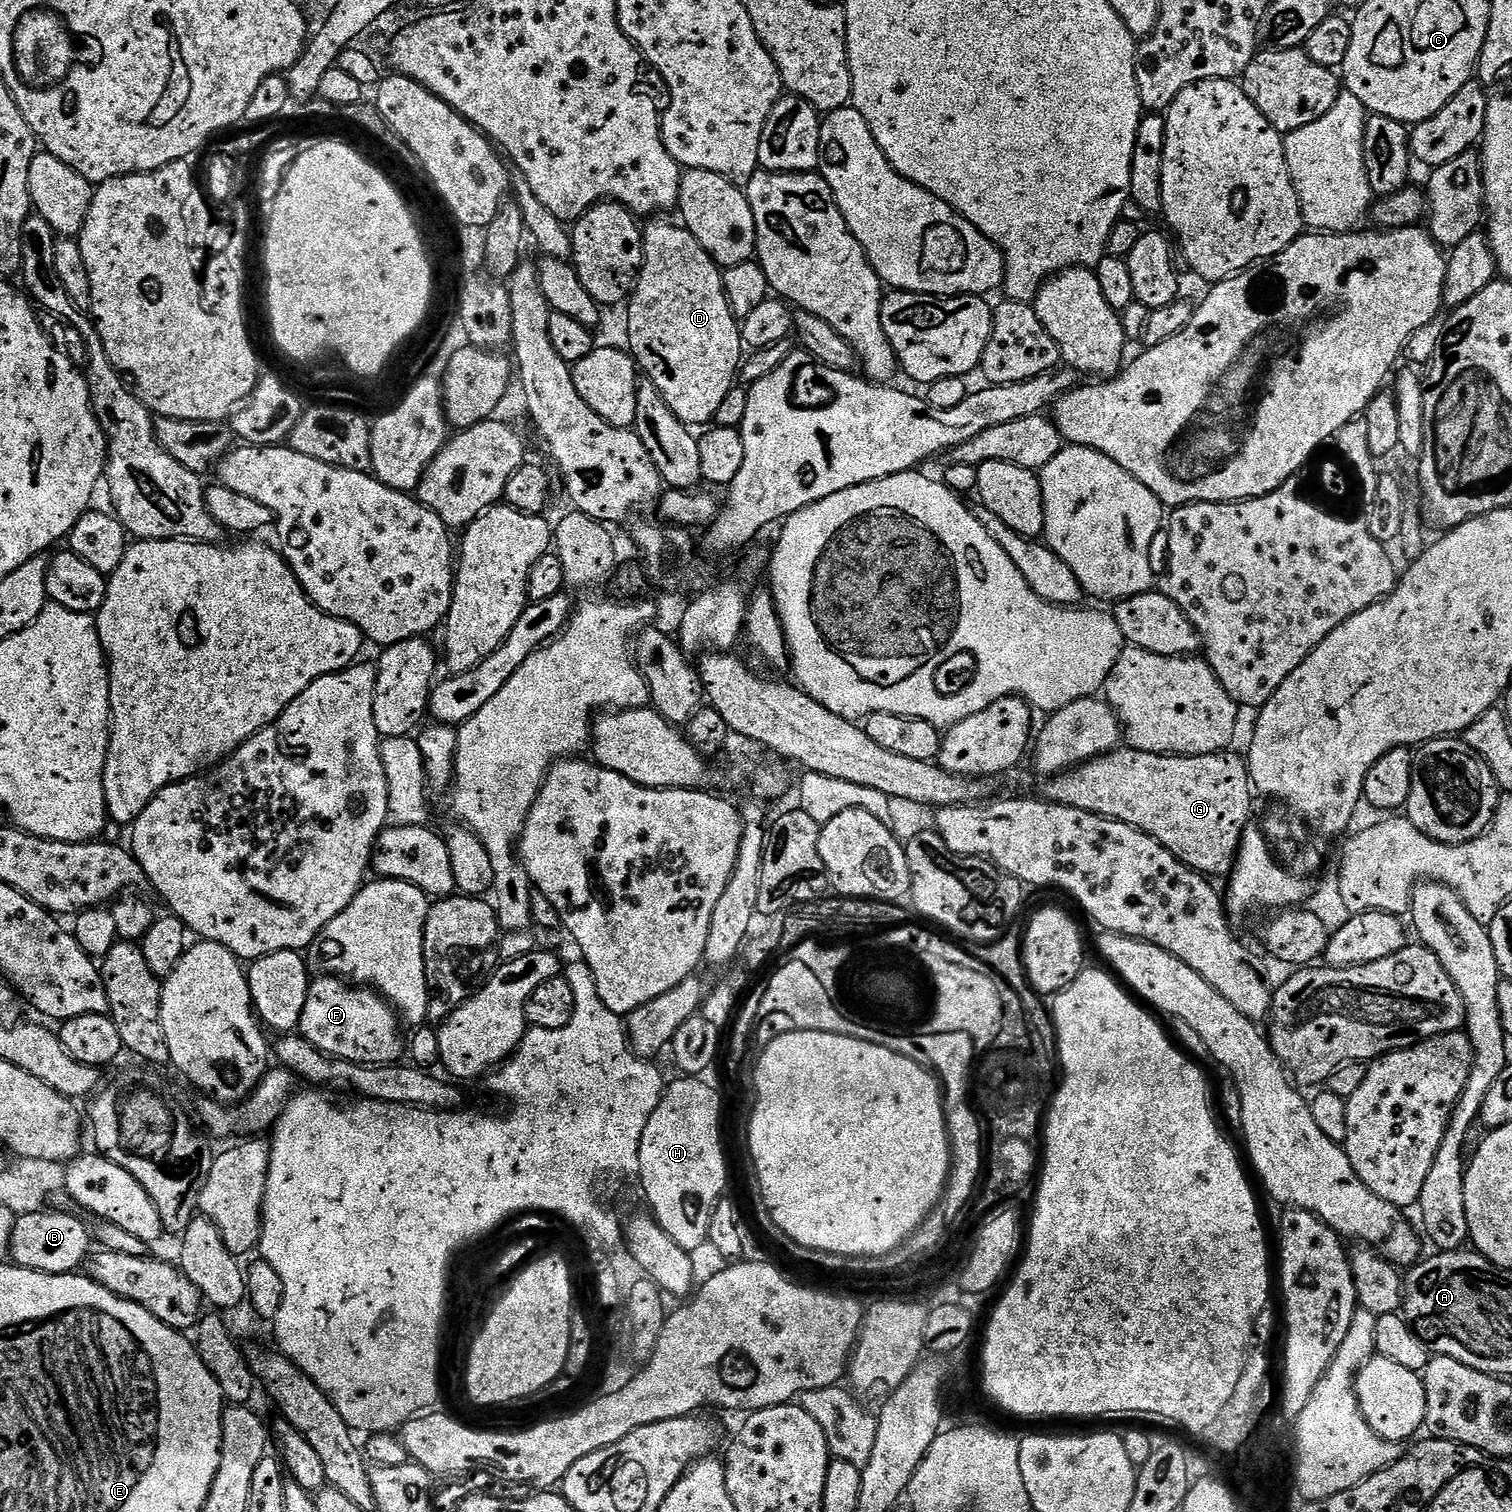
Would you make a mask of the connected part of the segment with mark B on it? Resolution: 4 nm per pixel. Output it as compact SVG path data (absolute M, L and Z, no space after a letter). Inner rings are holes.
M28 1212L15 1217L8 1256L19 1268L62 1276L72 1274L83 1265L93 1251L92 1236L76 1216L68 1212Z

